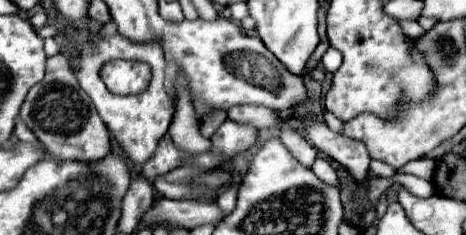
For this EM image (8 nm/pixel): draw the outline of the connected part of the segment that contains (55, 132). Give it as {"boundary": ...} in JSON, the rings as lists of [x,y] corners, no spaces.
{"boundary":[[[65,56],[47,58],[45,78],[29,90],[21,106],[21,120],[47,148],[47,152],[63,162],[99,162],[99,158],[107,158],[113,150],[103,120],[99,118],[91,98],[77,84]]]}

